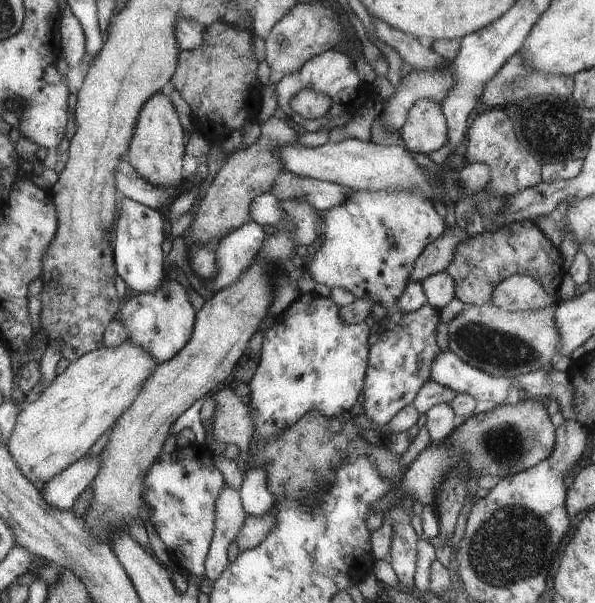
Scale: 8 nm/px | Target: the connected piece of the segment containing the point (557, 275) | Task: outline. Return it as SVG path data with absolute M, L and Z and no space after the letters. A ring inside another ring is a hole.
M532 220L512 222L496 231L485 230L462 241L446 270L454 279L455 297L466 305L491 303L495 287L514 274L536 278L548 293L557 297L560 283L567 274L561 250Z

